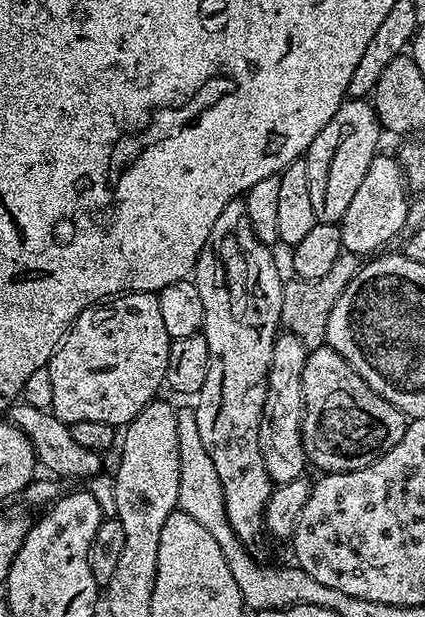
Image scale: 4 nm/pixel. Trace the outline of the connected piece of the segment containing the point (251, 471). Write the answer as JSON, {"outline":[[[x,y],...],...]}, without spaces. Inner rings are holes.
{"outline":[[[242,197],[231,198],[229,204],[221,208],[221,216],[213,220],[213,228],[209,228],[209,240],[199,254],[193,271],[195,287],[197,292],[201,292],[201,308],[205,308],[201,332],[209,344],[209,376],[205,376],[205,384],[197,395],[199,403],[194,403],[193,409],[205,452],[209,452],[209,460],[213,460],[217,476],[221,476],[225,516],[233,532],[244,544],[252,544],[258,540],[259,533],[264,533],[263,509],[273,489],[265,460],[261,456],[259,425],[265,408],[267,373],[273,356],[273,344],[281,326],[281,292],[285,278],[279,275],[279,266],[271,250],[272,247],[253,232],[246,201]]]}

